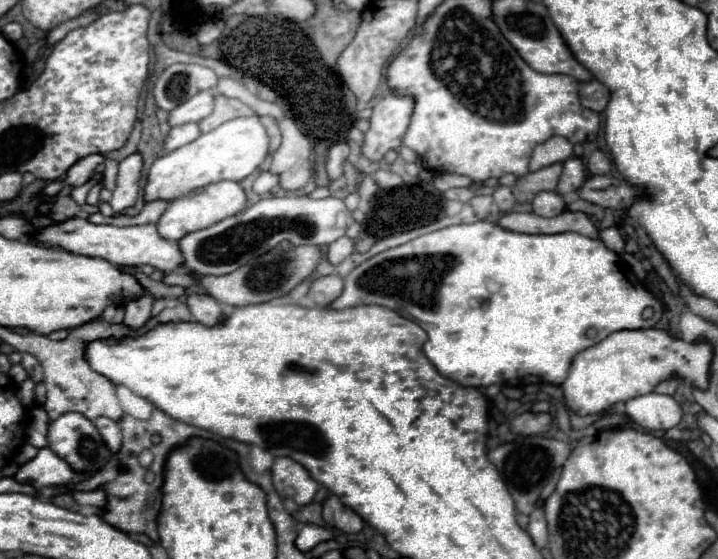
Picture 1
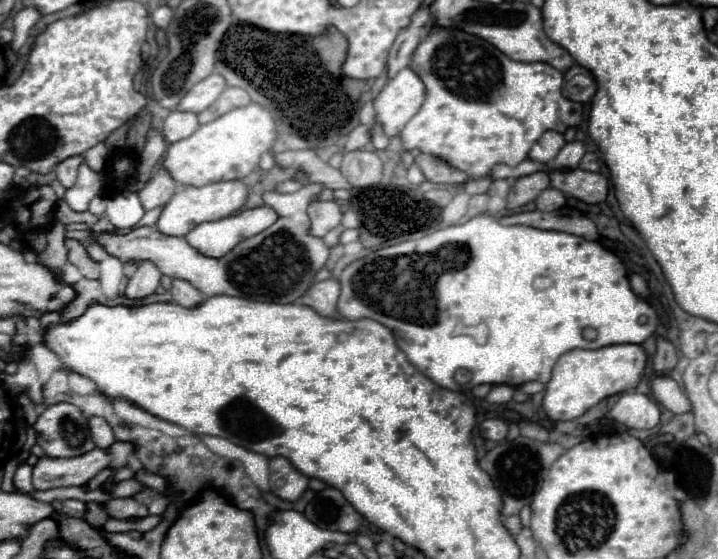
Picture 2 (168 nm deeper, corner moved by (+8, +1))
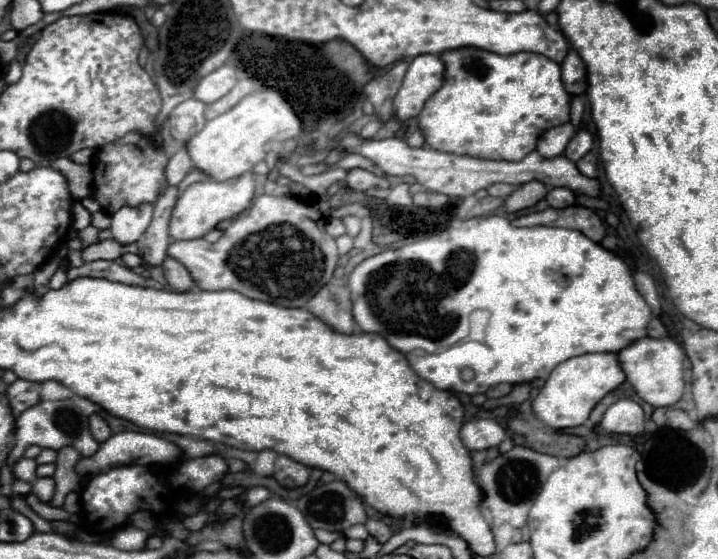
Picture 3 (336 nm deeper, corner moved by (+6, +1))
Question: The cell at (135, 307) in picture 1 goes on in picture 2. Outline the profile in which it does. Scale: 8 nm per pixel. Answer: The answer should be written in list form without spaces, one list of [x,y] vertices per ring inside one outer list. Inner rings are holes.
[[[140,262],[136,274],[130,278],[130,282],[126,286],[126,298],[142,300],[142,298],[154,294],[160,284],[160,278],[162,278],[162,274],[152,262]]]

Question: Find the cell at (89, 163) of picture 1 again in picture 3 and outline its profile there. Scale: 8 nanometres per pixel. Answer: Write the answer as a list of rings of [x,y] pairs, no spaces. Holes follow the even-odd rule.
[[[70,158],[52,160],[50,166],[60,170],[66,176],[74,200],[82,200],[82,198],[90,196],[90,192],[92,192],[92,172],[90,172],[90,166],[80,166],[76,162],[72,162]]]

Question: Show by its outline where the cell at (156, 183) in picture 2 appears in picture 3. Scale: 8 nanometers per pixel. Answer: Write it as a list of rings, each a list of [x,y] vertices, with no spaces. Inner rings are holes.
[[[182,146],[182,148],[170,158],[170,162],[168,162],[168,166],[166,166],[166,180],[168,180],[168,184],[172,184],[172,186],[180,184],[182,178],[184,178],[190,170],[192,170],[192,160],[190,160],[190,156],[188,156],[188,152],[186,152],[186,146]]]

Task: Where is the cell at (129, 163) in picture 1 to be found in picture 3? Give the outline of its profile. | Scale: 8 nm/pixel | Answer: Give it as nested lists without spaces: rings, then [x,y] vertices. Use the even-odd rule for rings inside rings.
[[[142,204],[138,208],[120,208],[116,214],[112,214],[112,234],[114,240],[120,244],[132,244],[142,238],[148,224],[152,220],[152,204]]]

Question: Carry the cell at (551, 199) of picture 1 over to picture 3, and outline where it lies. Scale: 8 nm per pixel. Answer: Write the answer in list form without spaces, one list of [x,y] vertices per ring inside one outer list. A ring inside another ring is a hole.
[[[554,188],[548,192],[546,200],[552,208],[566,208],[566,206],[572,206],[576,202],[576,194],[568,188]]]

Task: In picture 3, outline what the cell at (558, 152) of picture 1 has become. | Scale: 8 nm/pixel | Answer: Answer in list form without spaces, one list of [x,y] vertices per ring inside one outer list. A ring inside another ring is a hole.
[[[570,122],[558,126],[558,128],[550,128],[546,130],[540,138],[538,138],[538,146],[536,150],[546,156],[546,158],[554,158],[560,156],[566,150],[566,144],[570,142],[570,138],[574,136],[574,126]]]

